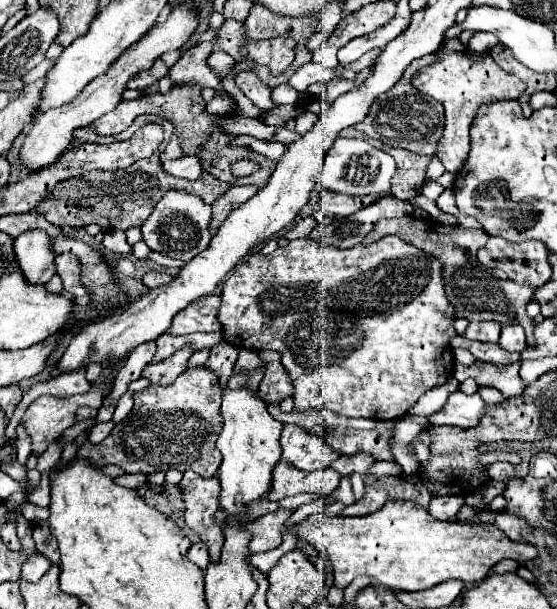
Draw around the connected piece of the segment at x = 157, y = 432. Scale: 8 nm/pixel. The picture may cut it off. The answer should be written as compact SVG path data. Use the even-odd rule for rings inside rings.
M204 366L188 368L178 376L178 380L168 386L150 384L148 388L136 392L130 418L122 424L116 424L104 442L86 442L78 450L76 460L88 460L92 466L96 464L96 468L116 464L128 474L152 474L158 470L194 470L204 478L212 478L216 476L222 460L216 448L216 438L222 428L220 404L222 388L218 378L212 376L212 372ZM132 418L136 426L132 424Z

